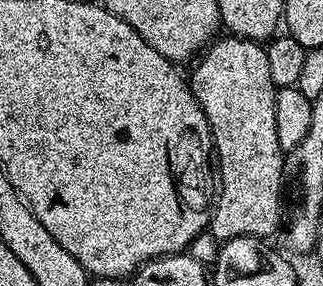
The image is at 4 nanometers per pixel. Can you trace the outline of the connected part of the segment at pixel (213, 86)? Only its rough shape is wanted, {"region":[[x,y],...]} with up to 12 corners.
{"region":[[226,34],[189,73],[216,180],[208,230],[283,219],[278,89],[257,40]]}

